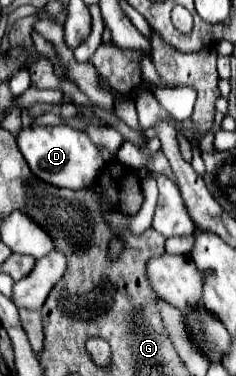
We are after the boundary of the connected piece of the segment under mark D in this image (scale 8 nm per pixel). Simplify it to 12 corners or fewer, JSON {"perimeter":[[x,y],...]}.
{"perimeter":[[69,125],[23,127],[19,151],[45,183],[87,189],[105,167]]}

